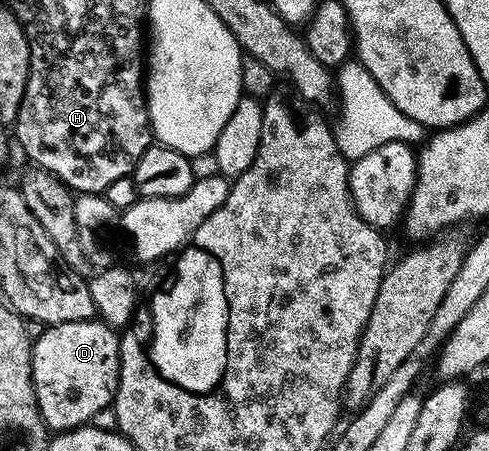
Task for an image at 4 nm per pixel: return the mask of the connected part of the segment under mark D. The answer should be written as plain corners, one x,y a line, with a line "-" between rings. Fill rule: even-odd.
94,317
83,321
67,321
46,326
41,336
32,340
33,388
45,426
50,432
71,431
94,422
101,410
113,402
121,376
121,335
118,328
109,327

